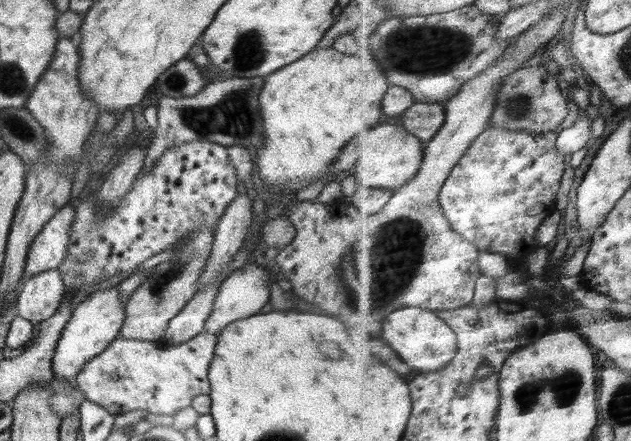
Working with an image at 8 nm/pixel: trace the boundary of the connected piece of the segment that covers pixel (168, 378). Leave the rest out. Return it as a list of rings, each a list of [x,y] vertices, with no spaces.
[[[206,330],[176,346],[118,336],[102,352],[84,364],[84,368],[76,376],[75,384],[84,393],[84,399],[100,405],[115,417],[131,410],[147,410],[155,415],[174,416],[180,409],[190,407],[195,396],[210,394],[208,373],[216,342],[217,336]]]

